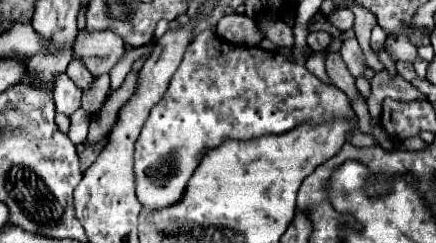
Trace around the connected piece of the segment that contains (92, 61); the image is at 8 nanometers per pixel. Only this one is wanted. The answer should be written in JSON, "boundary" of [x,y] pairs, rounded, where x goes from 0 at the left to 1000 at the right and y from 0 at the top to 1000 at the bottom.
{"boundary":[[[193,111],[165,177],[165,243],[183,243],[216,317],[252,300],[284,226],[284,169],[257,128],[202,128]]]}

